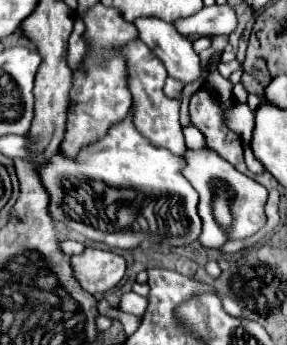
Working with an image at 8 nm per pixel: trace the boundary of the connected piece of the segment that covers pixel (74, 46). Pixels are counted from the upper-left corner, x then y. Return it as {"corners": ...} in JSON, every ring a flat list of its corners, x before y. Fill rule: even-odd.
{"corners":[[77,17,75,19,75,29,71,33,71,39,69,39,69,67,75,69,79,65,79,61,83,59,87,51,87,41,83,39,83,21]]}

